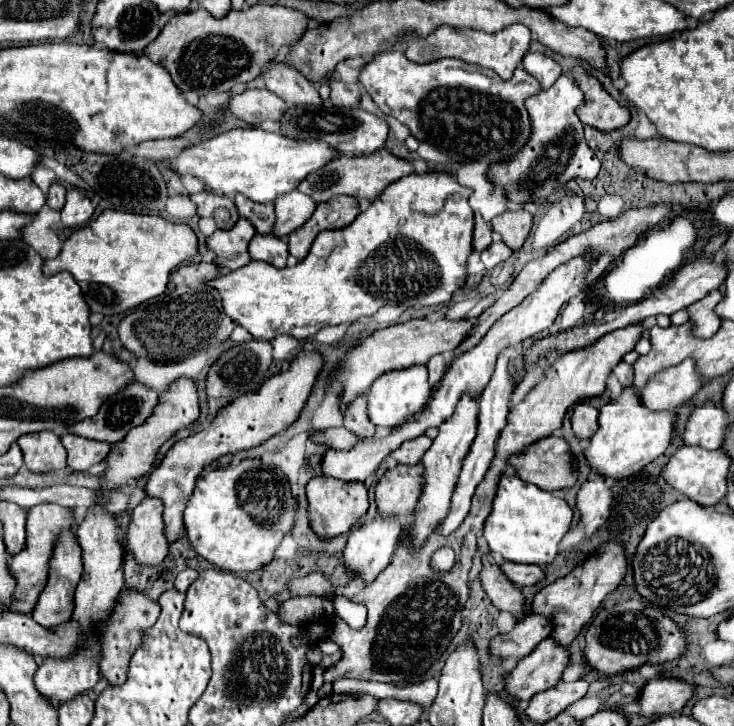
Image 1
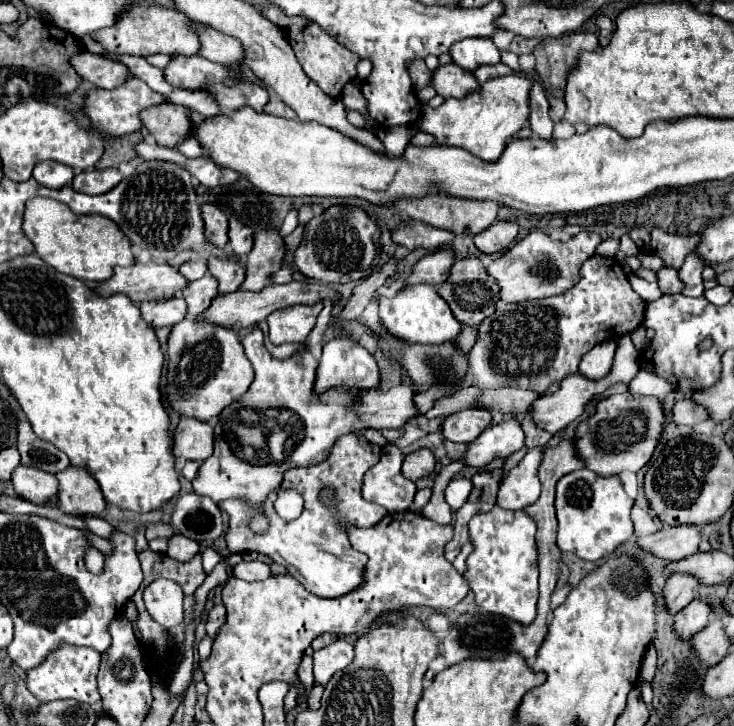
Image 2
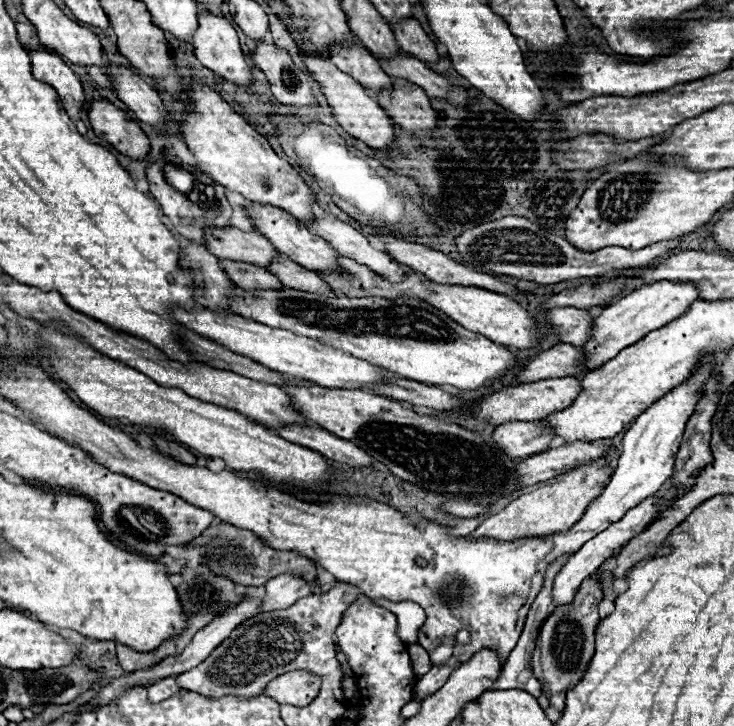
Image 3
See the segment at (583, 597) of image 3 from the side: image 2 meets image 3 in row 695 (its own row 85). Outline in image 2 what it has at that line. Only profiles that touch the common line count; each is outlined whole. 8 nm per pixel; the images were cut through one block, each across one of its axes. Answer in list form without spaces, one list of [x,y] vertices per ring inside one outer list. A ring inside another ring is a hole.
[[[570,32],[558,38],[544,38],[536,48],[536,72],[554,98],[564,98],[566,78],[576,70],[580,52],[596,52],[598,38],[590,32]]]

